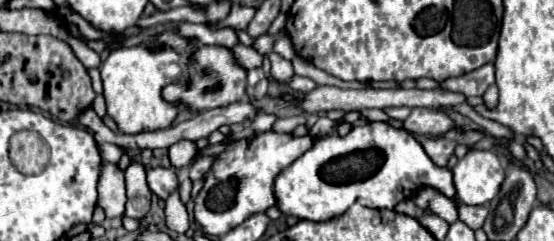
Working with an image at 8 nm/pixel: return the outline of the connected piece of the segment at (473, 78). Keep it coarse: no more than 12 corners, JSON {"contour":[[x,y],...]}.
{"contour":[[494,64],[464,76],[436,82],[420,78],[416,88],[444,88],[464,96],[482,96],[494,84]]}

